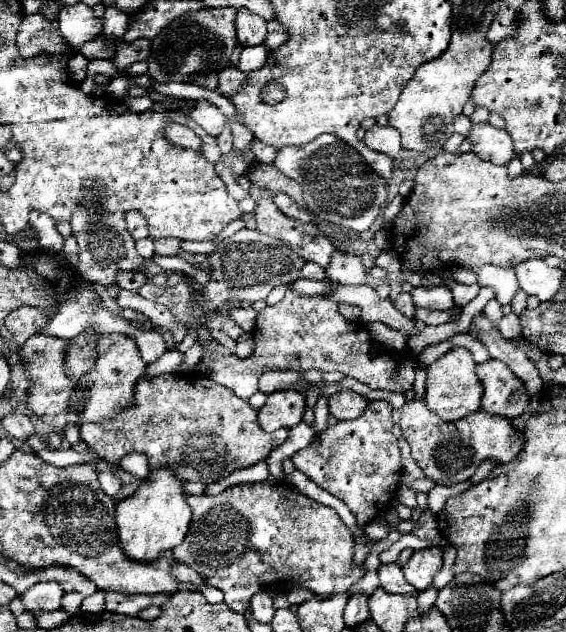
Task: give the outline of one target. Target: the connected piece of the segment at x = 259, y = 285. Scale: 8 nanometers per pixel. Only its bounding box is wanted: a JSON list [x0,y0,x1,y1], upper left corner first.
[188,229,326,311]

